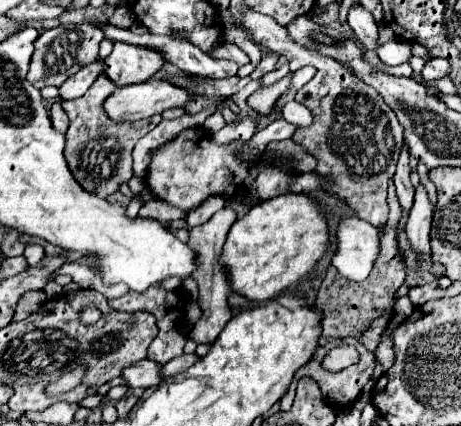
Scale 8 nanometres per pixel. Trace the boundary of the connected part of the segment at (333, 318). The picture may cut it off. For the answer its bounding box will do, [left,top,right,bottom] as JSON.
[315,190,405,352]

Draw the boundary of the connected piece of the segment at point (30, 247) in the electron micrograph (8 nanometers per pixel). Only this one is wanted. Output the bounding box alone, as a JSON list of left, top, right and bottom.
[23,244,43,266]

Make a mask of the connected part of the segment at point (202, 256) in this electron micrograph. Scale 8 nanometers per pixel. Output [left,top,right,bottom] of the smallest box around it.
[187,206,237,344]

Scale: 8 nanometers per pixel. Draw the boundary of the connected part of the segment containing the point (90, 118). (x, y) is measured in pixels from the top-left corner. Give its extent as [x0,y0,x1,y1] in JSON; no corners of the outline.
[61,74,161,198]

